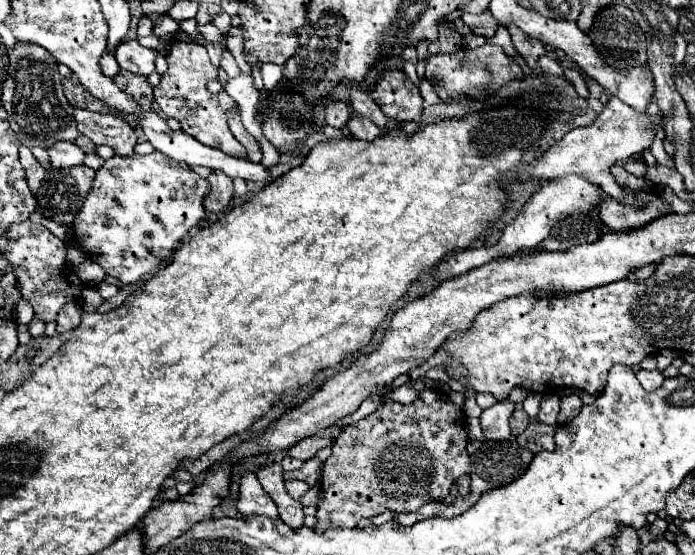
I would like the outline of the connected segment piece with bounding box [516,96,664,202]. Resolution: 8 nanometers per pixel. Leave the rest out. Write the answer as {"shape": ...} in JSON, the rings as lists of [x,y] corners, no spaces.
{"shape":[[[610,96],[608,102],[604,104],[604,110],[598,114],[594,124],[570,130],[542,158],[524,166],[516,174],[516,178],[518,180],[538,178],[538,180],[550,182],[550,180],[566,176],[566,174],[586,174],[586,178],[594,178],[594,182],[598,182],[598,186],[602,186],[602,190],[606,190],[608,196],[622,202],[624,200],[624,190],[618,186],[611,175],[610,166],[612,164],[622,164],[628,158],[632,158],[634,154],[648,150],[654,136],[656,136],[656,128],[662,128],[662,126],[664,126],[664,116],[662,114],[650,116],[646,112],[638,112],[632,106],[618,100],[616,96]]]}

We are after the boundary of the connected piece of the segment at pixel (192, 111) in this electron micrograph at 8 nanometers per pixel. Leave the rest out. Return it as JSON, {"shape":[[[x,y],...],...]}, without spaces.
{"shape":[[[174,40],[168,54],[166,54],[168,70],[162,76],[160,84],[154,88],[154,100],[158,108],[168,116],[176,118],[182,130],[206,146],[218,148],[230,156],[246,158],[246,148],[232,136],[228,128],[228,118],[218,104],[216,94],[208,92],[206,82],[218,78],[218,68],[210,62],[208,52],[202,44],[194,40]]]}

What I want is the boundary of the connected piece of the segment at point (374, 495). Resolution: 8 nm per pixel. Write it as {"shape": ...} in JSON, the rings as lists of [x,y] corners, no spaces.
{"shape":[[[424,390],[412,404],[386,402],[368,418],[348,426],[332,444],[332,456],[322,466],[324,502],[318,506],[314,530],[354,528],[360,518],[372,518],[384,510],[416,512],[422,504],[448,496],[450,484],[470,474],[470,454],[466,450],[466,416],[442,390]]]}

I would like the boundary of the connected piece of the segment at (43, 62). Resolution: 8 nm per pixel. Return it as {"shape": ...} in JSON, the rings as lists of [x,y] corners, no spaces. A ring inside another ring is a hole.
{"shape":[[[22,46],[8,50],[10,70],[4,82],[2,104],[8,112],[8,122],[18,134],[18,140],[32,148],[34,144],[46,148],[54,140],[74,140],[78,136],[72,106],[62,92],[62,78],[58,74],[58,64],[42,46]]]}

